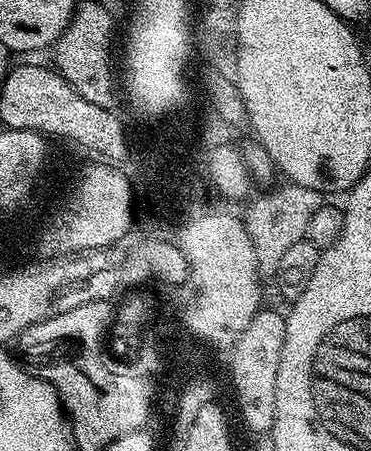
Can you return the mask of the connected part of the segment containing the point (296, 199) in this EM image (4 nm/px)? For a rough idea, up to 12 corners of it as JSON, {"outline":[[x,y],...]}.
{"outline":[[278,184],[243,213],[257,272],[306,240],[319,191]]}

